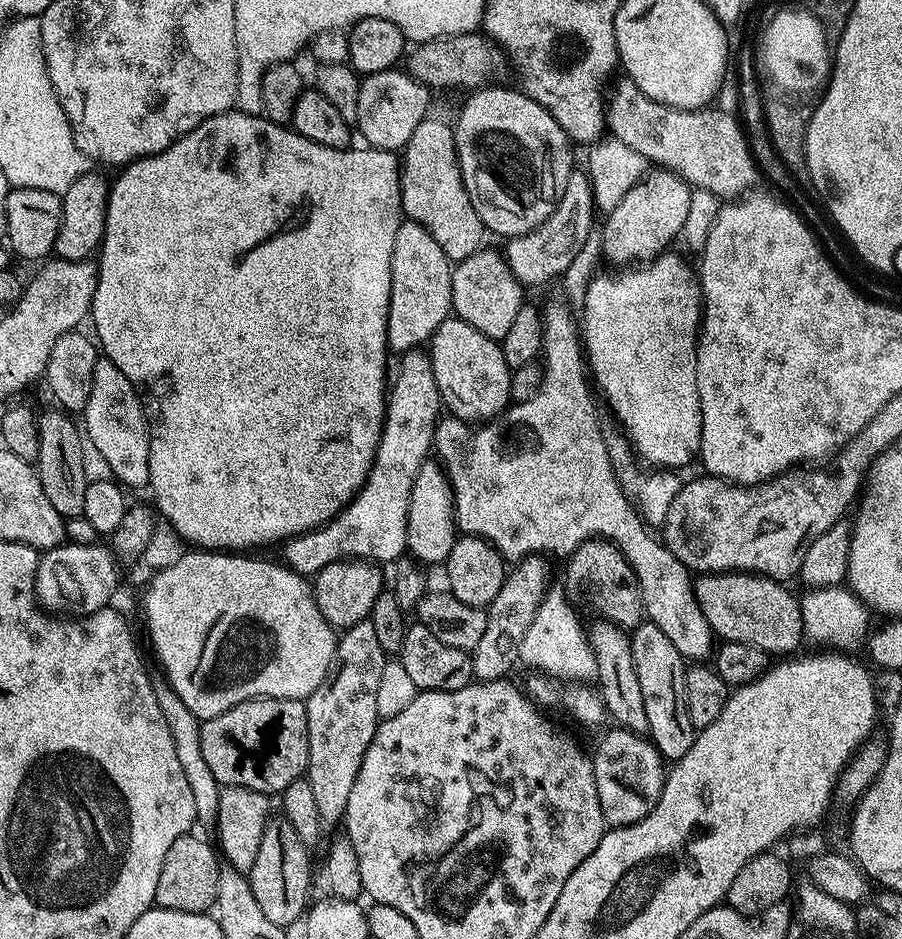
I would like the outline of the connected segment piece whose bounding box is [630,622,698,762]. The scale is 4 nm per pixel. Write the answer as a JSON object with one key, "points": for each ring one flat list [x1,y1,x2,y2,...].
{"points":[[641,622,631,629,632,657,634,658,634,670,638,674,638,682,642,686,642,702,646,702,646,718,650,721,649,735,660,755,665,761,675,762,690,750,690,746,696,740,697,729,690,722,690,714,686,710,686,690,684,689,684,669,686,657,680,653,678,646,658,630,658,626,651,622]]}

